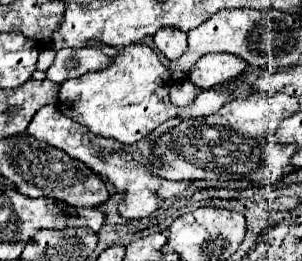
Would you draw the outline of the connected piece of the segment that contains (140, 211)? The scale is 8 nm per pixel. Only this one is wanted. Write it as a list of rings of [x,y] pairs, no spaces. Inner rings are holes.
[[[44,106],[36,112],[32,122],[28,124],[26,134],[34,136],[36,140],[42,140],[42,142],[46,142],[46,144],[50,144],[58,150],[64,150],[72,158],[82,160],[88,168],[94,168],[94,172],[98,172],[116,192],[124,194],[124,200],[120,204],[120,214],[124,218],[140,220],[140,218],[148,218],[156,208],[160,208],[160,204],[166,198],[174,198],[174,196],[182,194],[190,184],[190,182],[172,182],[172,180],[166,180],[166,178],[158,178],[150,172],[152,169],[152,166],[150,166],[152,142],[180,122],[181,119],[178,117],[171,118],[141,139],[138,144],[124,146],[114,138],[102,138],[102,136],[96,136],[96,134],[88,132],[86,126],[74,122],[58,106]],[[146,165],[148,165],[148,168],[146,168]]]

